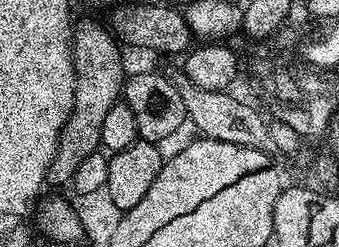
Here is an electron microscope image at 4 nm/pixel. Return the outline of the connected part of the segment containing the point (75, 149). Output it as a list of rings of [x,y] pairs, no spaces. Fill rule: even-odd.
[[[82,21],[74,25],[74,106],[62,128],[56,155],[48,167],[46,180],[51,186],[69,186],[72,175],[76,175],[83,159],[99,152],[104,118],[122,97],[122,87],[128,76],[128,69],[122,66],[121,48],[123,46],[118,38],[105,24]]]

